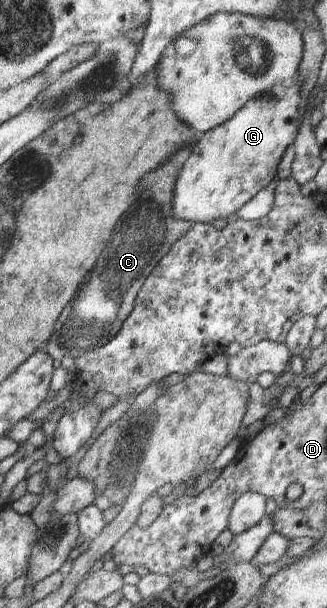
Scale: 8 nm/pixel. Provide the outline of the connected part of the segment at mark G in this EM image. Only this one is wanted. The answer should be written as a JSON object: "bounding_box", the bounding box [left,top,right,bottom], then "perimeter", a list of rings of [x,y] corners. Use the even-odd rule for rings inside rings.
{"bounding_box":[171,78,301,224],"perimeter":[[[296,78],[282,99],[261,97],[250,100],[231,120],[204,133],[201,140],[191,148],[188,159],[178,174],[171,205],[173,218],[188,223],[211,224],[215,220],[238,214],[277,175],[279,163],[287,149],[295,142],[299,130],[300,120],[297,115],[300,102],[301,95]]]}

